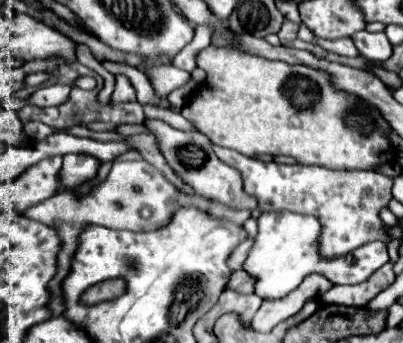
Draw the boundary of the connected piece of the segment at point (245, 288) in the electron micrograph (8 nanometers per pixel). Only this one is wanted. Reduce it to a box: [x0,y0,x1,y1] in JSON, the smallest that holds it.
[228,270,254,294]

